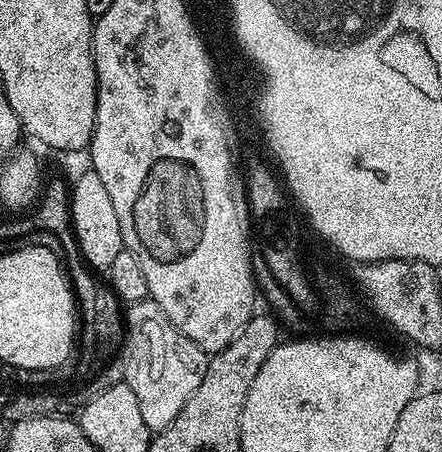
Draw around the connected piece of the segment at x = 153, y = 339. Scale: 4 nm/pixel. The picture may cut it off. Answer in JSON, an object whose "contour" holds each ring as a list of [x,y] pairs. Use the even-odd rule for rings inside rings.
{"contour":[[[153,300],[132,302],[124,310],[124,314],[124,384],[129,385],[131,391],[135,391],[135,399],[139,399],[139,412],[143,415],[143,423],[147,423],[150,431],[160,431],[175,423],[175,415],[183,411],[183,403],[187,403],[195,387],[203,383],[209,357],[204,349],[191,343],[187,335],[174,327],[171,319],[163,315],[163,311]]]}

